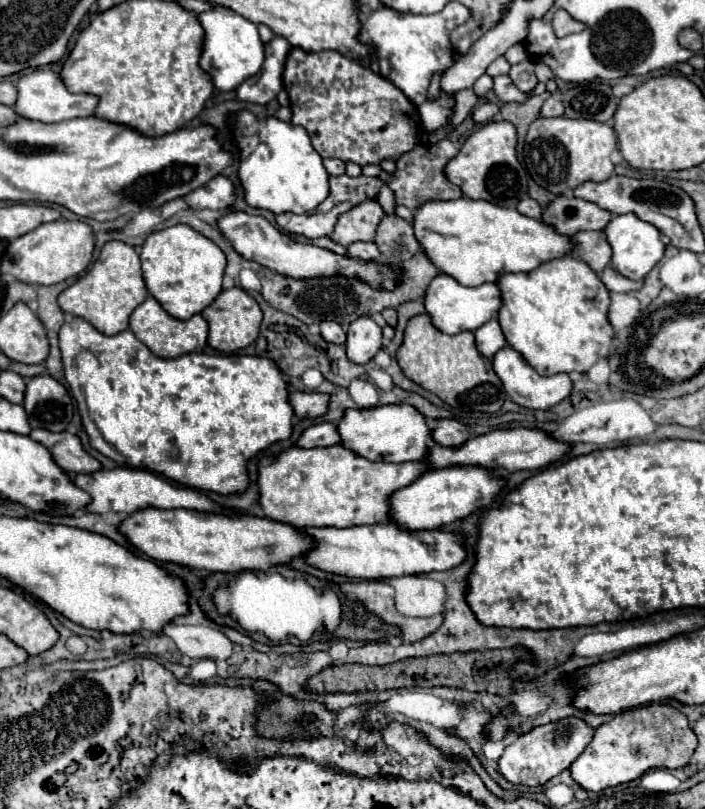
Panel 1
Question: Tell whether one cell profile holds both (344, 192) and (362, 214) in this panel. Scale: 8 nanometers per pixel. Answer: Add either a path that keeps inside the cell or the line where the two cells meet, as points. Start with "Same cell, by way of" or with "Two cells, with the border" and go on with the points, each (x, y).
Two cells, with the border (329, 237), (334, 231), (338, 216), (350, 211), (350, 208), (361, 204), (364, 200), (376, 199)

